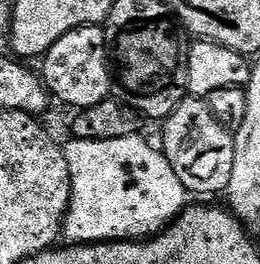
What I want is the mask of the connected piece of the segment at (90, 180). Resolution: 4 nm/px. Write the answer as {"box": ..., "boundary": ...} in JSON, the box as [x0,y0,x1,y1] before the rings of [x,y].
{"box":[62,134,188,243],"boundary":[[[136,134],[120,136],[116,140],[80,140],[71,137],[70,143],[65,143],[70,173],[70,203],[62,222],[62,238],[67,243],[149,240],[155,234],[162,233],[186,209],[188,192],[184,184],[180,184],[180,176],[176,176],[172,164],[168,164],[161,149],[144,139],[145,137]]]}

